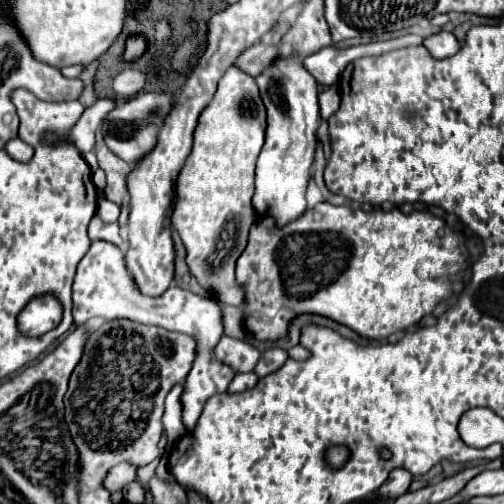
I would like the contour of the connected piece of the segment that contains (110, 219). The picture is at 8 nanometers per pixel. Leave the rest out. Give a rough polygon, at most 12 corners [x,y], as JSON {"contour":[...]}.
{"contour":[[102,199],[96,213],[106,223],[116,223],[120,207]]}

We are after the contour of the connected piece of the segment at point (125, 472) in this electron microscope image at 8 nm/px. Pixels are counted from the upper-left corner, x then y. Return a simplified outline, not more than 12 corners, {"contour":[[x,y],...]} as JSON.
{"contour":[[120,463],[108,473],[110,491],[124,489],[136,479],[136,467]]}

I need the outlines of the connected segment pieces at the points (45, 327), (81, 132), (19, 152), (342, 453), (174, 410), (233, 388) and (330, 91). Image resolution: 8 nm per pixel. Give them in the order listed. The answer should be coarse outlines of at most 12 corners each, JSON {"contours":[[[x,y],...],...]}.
{"contours":[[[52,295],[36,297],[20,313],[18,329],[38,337],[62,317]],[[112,99],[86,107],[68,133],[68,143],[86,154],[94,148],[94,133]],[[12,139],[6,153],[16,161],[30,161],[34,149],[22,139]],[[344,447],[328,449],[328,463],[340,467],[348,459]],[[182,385],[166,395],[162,423],[168,449],[186,433],[182,423]],[[244,373],[232,379],[228,393],[242,393],[256,385],[258,377]],[[336,87],[318,95],[320,119],[328,119],[340,105]]]}

